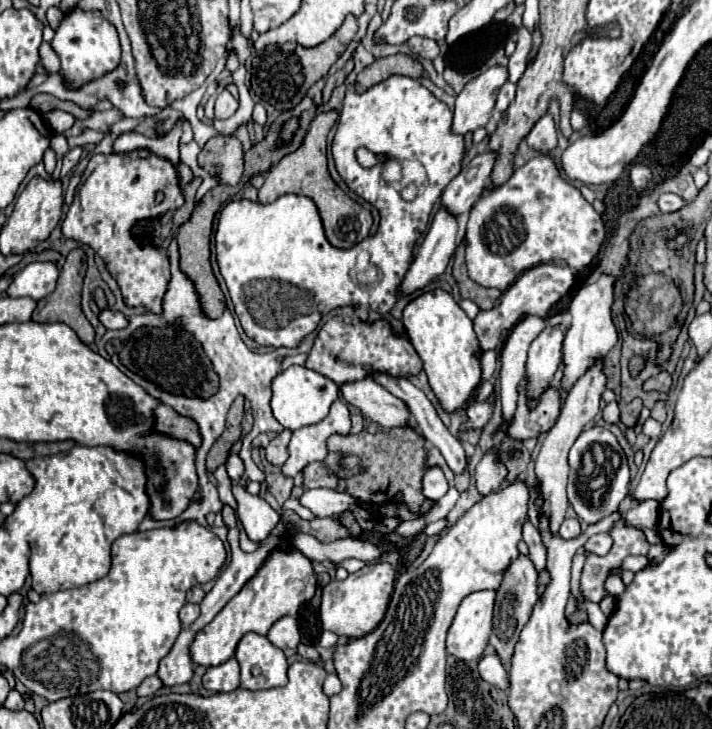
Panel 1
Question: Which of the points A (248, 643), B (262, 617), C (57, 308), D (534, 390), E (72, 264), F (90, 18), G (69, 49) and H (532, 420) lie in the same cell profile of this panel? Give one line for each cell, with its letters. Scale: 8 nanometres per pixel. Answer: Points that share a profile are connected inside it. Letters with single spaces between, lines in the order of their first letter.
A
B
C E
D
F G
H

